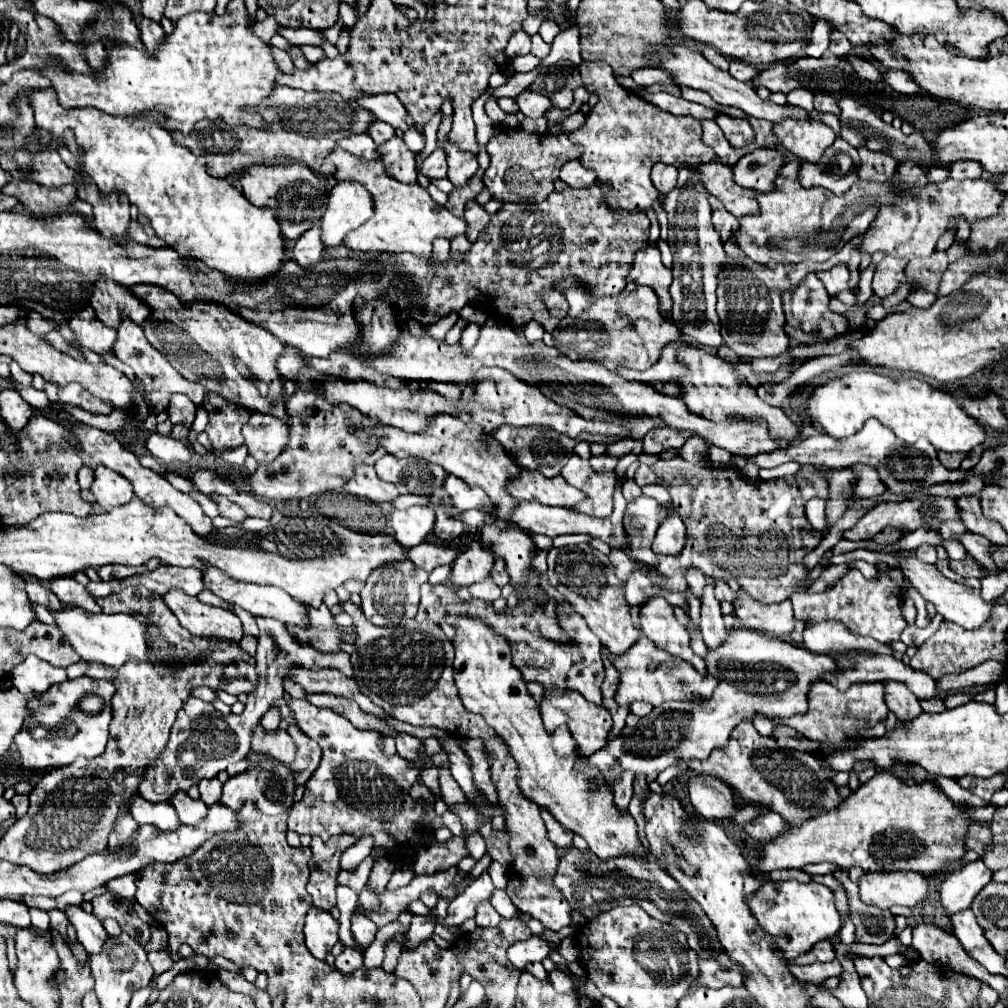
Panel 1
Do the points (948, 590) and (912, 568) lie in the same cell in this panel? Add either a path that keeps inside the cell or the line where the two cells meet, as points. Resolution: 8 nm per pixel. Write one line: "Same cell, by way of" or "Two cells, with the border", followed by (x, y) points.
Same cell, by way of (930, 582)

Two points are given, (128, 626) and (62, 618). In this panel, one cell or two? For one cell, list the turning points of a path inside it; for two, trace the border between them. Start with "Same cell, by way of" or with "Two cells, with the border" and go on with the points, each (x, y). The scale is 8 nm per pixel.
Same cell, by way of (94, 635)

